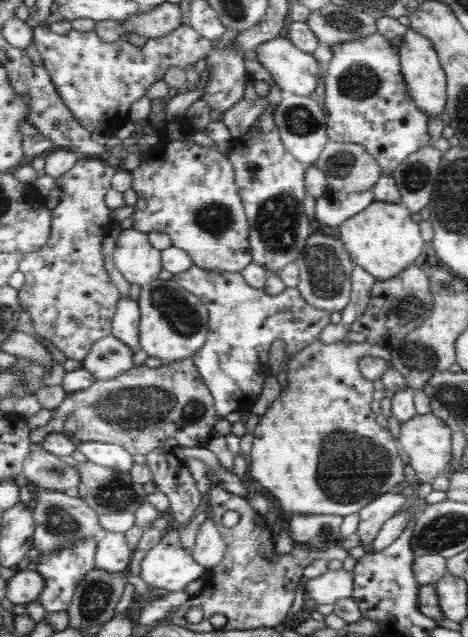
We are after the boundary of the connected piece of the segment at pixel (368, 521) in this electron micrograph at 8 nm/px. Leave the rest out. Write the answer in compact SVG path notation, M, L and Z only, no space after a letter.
M389 492L377 497L366 507L360 509L356 534L360 537L364 547L369 548L371 546L377 537L377 533L383 527L383 523L387 519L391 519L391 516L401 512L406 501L406 496L403 494Z

